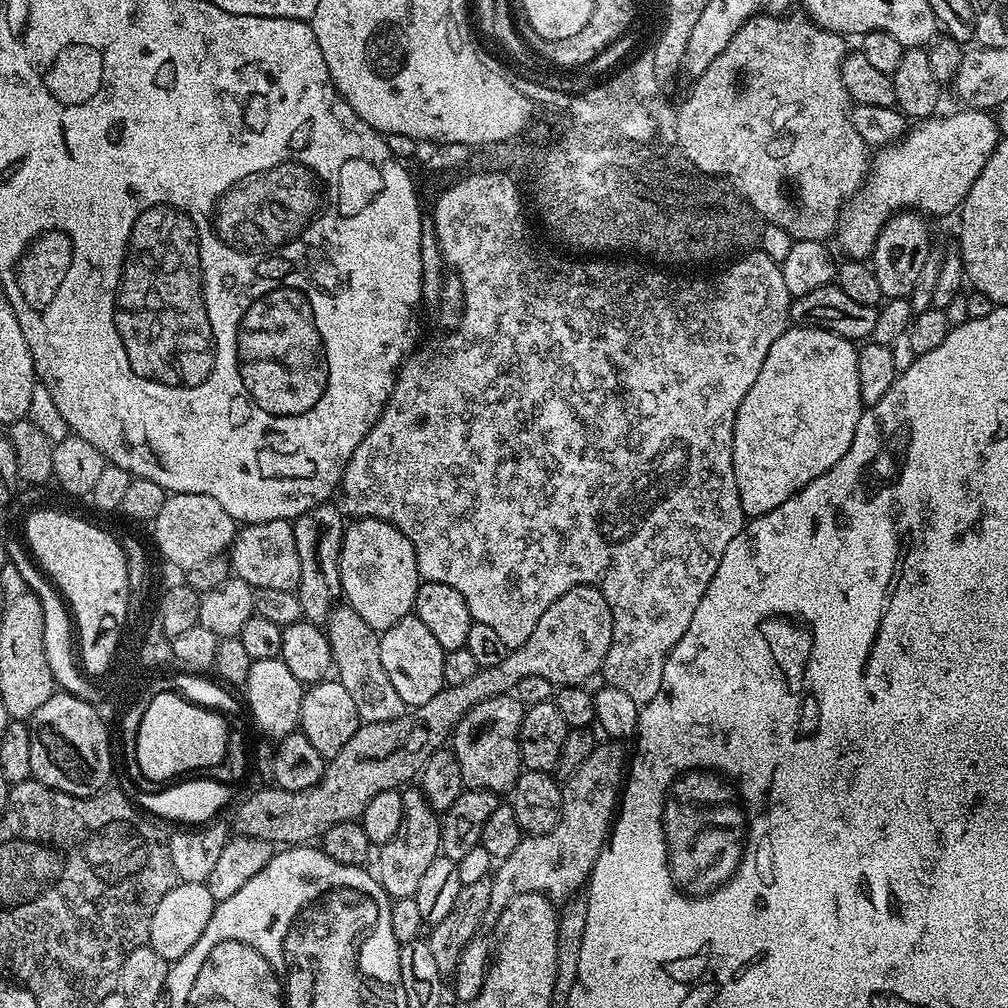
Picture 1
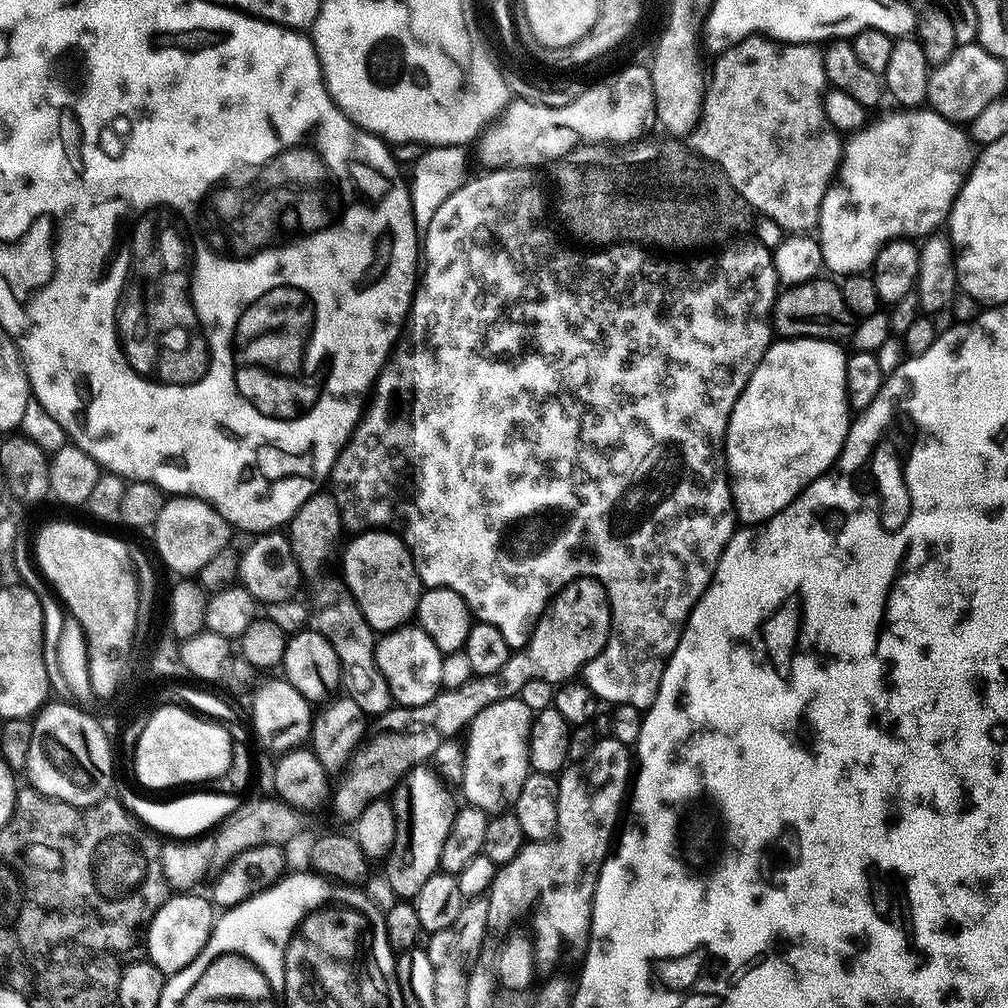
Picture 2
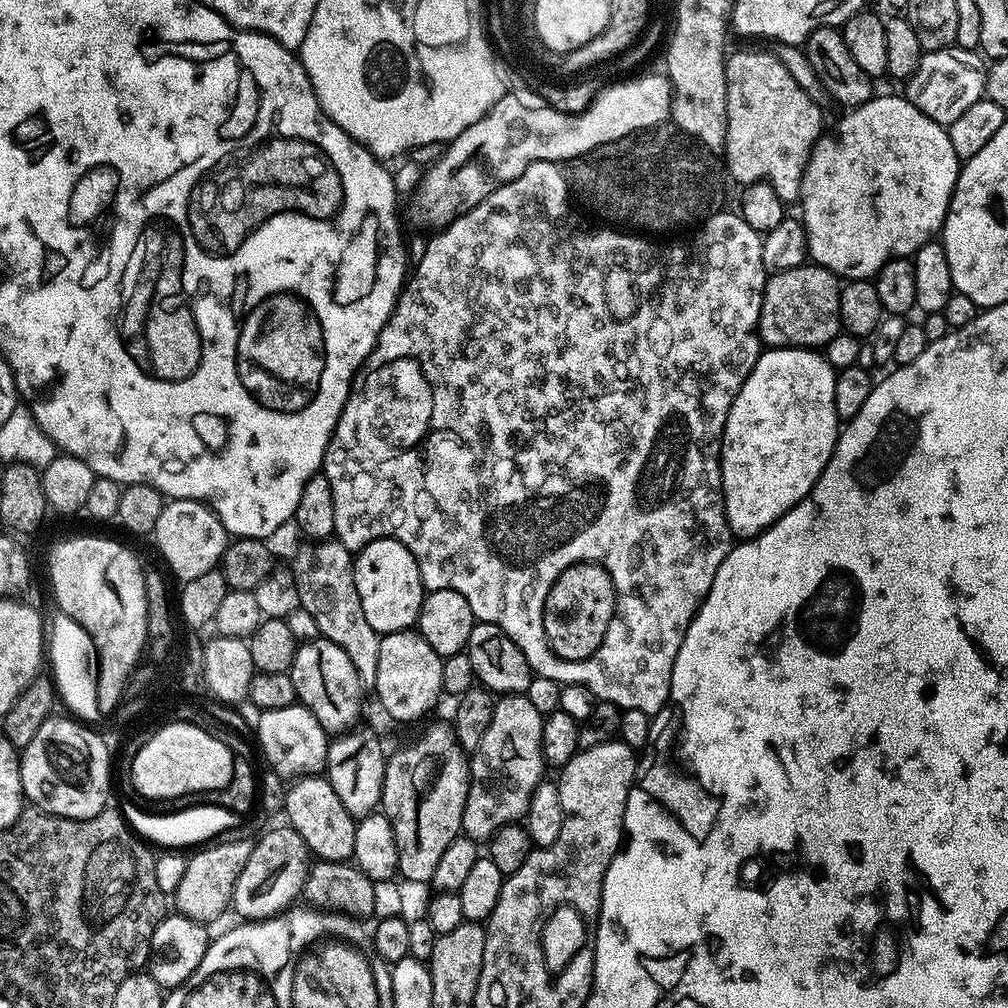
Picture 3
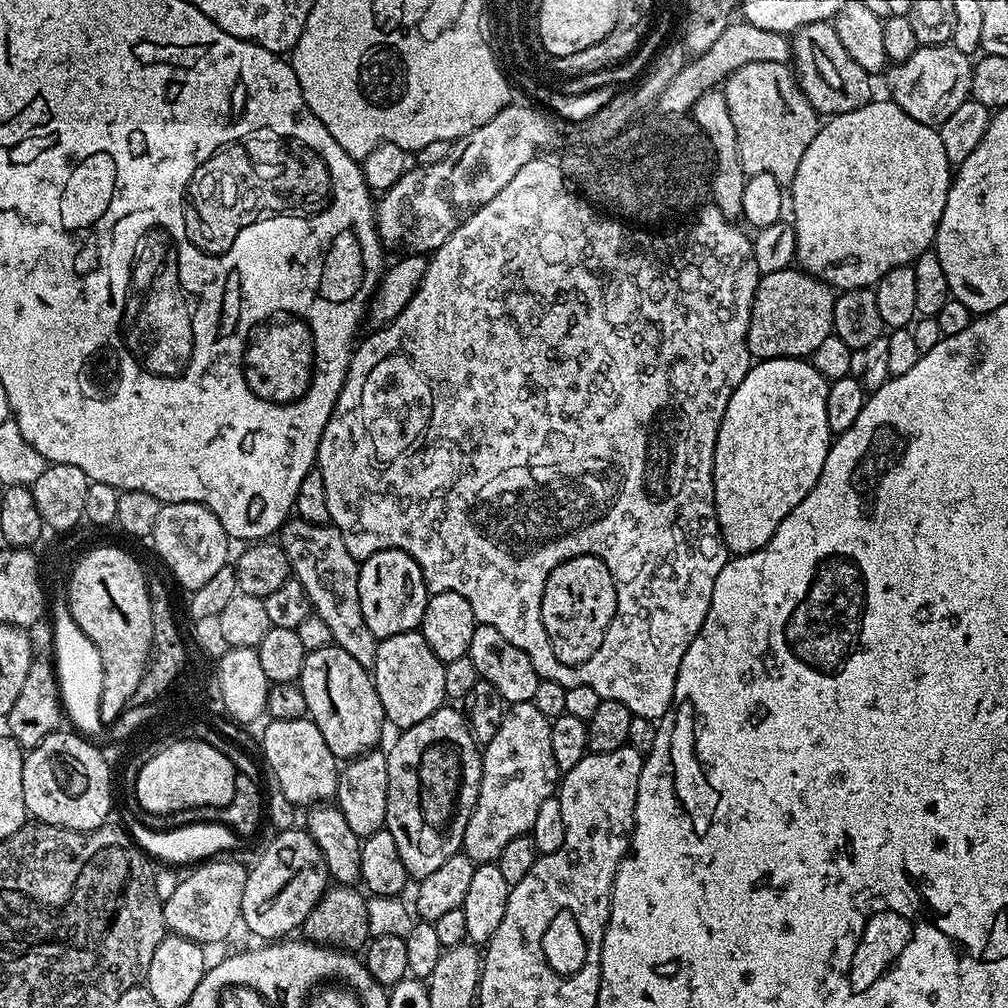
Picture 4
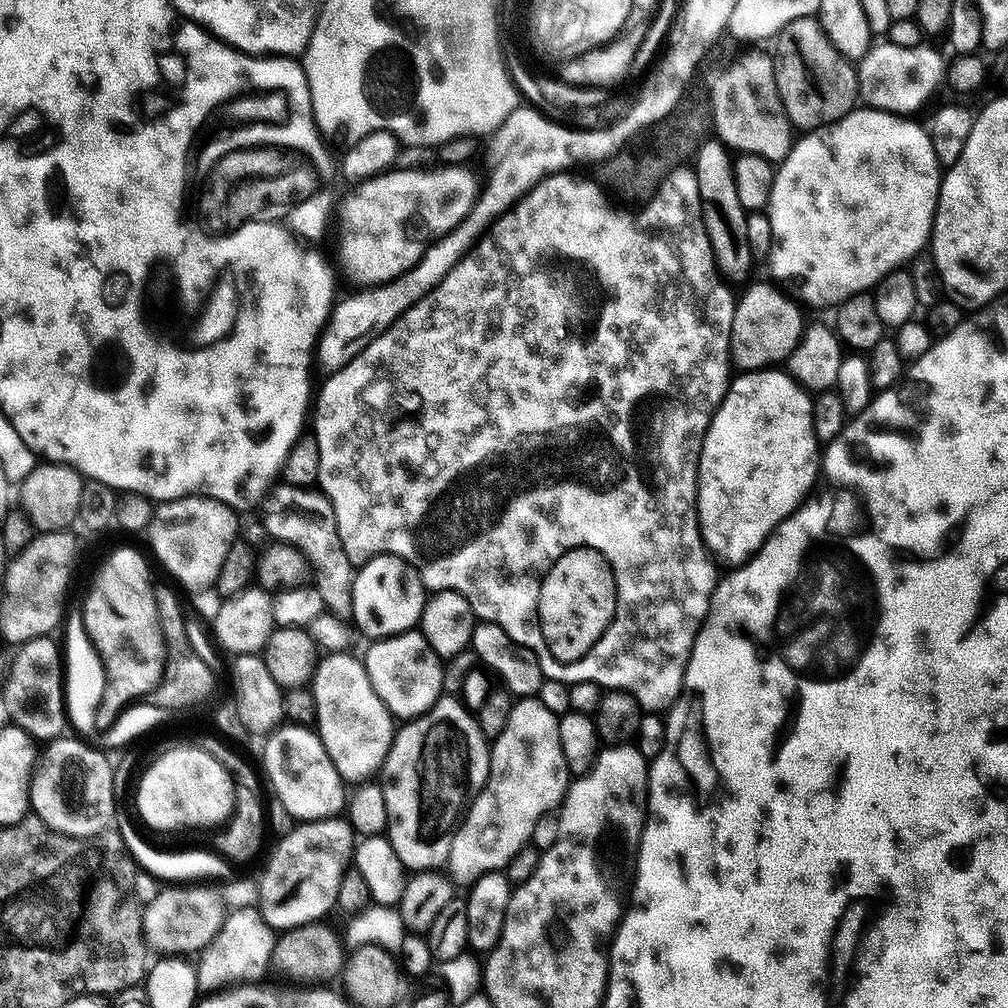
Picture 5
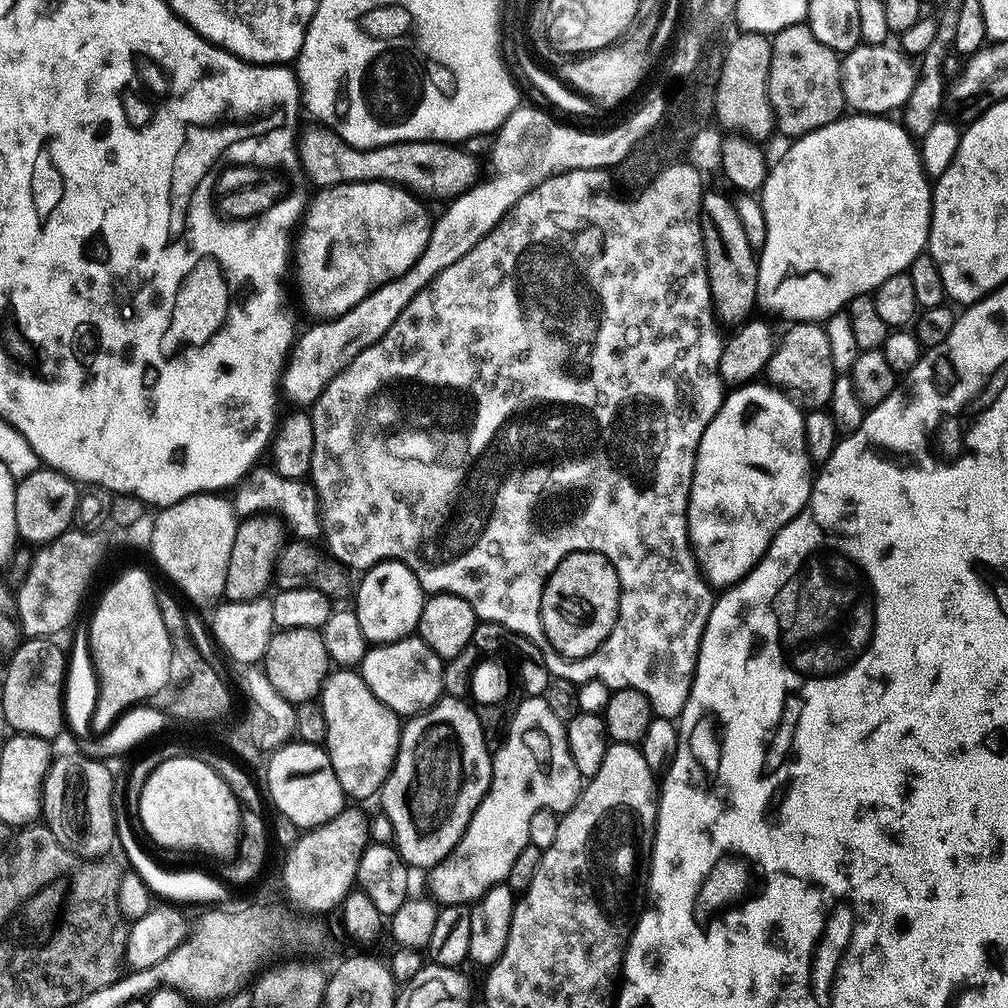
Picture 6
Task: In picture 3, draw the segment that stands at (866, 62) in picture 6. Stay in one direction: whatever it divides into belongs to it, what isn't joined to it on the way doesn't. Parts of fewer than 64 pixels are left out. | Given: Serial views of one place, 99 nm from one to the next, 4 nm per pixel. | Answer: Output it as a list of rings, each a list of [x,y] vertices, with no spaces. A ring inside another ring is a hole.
[[[955,46],[943,48],[921,55],[918,70],[906,81],[906,99],[918,106],[926,118],[947,126],[965,110],[970,110],[974,102],[985,99],[987,81],[986,60],[979,51]]]

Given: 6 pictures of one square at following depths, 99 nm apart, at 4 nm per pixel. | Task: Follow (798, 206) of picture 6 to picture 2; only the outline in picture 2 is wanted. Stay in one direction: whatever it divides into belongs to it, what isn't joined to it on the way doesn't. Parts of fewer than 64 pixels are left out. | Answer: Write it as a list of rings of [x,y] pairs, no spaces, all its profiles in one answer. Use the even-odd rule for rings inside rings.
[[[927,106],[919,108],[904,108],[896,110],[900,112],[888,112],[885,116],[880,116],[877,120],[869,119],[863,127],[853,131],[851,135],[843,141],[842,155],[840,157],[839,169],[832,181],[828,185],[826,194],[822,198],[822,206],[820,207],[820,223],[818,225],[818,239],[820,249],[822,250],[822,258],[824,259],[824,267],[829,273],[835,274],[837,277],[854,276],[864,274],[872,267],[872,263],[878,258],[878,254],[892,240],[901,238],[927,238],[937,231],[936,228],[947,221],[954,198],[962,190],[962,186],[966,182],[966,178],[972,172],[974,163],[974,145],[970,139],[969,133],[965,131],[959,124],[953,124],[951,120],[942,118],[938,113],[932,111]]]

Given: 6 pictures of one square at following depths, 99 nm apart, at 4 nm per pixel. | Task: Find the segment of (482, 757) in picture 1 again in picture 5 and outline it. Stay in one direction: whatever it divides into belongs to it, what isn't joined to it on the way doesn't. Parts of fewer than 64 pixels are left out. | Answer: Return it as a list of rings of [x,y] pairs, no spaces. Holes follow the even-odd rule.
[[[537,698],[517,699],[506,730],[491,741],[488,781],[469,804],[450,842],[446,870],[451,879],[457,885],[470,886],[482,874],[507,869],[510,858],[530,843],[534,822],[564,803],[569,783],[566,758],[562,758],[558,742],[558,716]]]

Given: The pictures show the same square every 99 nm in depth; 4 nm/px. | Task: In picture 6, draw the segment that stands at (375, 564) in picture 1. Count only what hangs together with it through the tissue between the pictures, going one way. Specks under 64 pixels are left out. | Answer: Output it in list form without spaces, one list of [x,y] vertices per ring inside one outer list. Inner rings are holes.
[[[383,560],[361,576],[364,577],[356,588],[354,611],[362,625],[362,634],[366,634],[366,638],[373,645],[389,644],[413,635],[426,599],[424,588],[418,582],[414,570],[410,570],[410,566],[400,560]]]

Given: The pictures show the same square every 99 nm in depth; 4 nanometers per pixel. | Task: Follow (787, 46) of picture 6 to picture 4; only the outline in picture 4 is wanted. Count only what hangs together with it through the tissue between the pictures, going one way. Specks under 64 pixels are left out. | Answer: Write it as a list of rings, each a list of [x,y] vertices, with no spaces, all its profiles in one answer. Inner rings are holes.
[[[826,20],[810,22],[791,33],[792,58],[794,75],[804,96],[812,103],[813,109],[821,117],[831,118],[861,108],[873,99],[873,77],[850,54],[846,54],[842,41],[834,30],[832,23]]]

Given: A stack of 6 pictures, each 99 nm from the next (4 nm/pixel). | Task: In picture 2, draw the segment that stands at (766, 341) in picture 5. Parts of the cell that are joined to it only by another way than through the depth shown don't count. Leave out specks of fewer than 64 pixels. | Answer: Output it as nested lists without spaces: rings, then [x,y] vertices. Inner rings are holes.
[[[817,278],[785,287],[772,306],[772,327],[784,338],[814,338],[844,342],[851,337],[854,327],[852,311],[840,293],[840,284],[835,279]]]

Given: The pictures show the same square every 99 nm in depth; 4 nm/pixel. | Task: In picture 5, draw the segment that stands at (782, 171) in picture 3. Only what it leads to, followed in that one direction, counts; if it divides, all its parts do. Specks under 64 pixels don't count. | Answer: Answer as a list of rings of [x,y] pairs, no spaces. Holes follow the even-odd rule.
[[[750,52],[713,82],[710,120],[715,135],[733,153],[758,154],[773,162],[788,157],[794,143],[794,129],[778,94],[776,65],[771,55]]]

